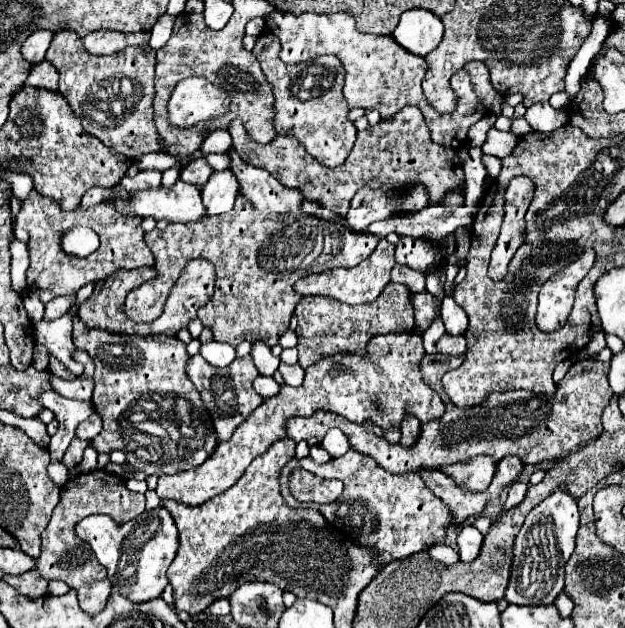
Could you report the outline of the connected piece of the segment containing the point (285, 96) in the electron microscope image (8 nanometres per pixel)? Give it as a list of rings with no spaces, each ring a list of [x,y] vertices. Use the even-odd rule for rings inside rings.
[[[263,33],[257,37],[253,55],[259,61],[271,89],[273,89],[273,129],[277,135],[297,137],[303,147],[323,165],[337,167],[341,165],[353,143],[355,143],[355,125],[349,121],[349,105],[341,93],[343,87],[343,65],[335,55],[323,55],[315,61],[301,65],[285,65],[279,59],[279,39],[273,33]]]

